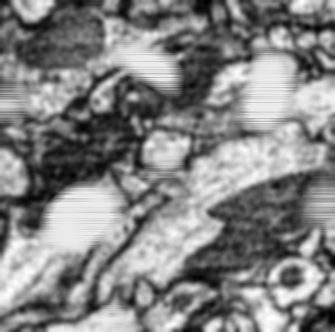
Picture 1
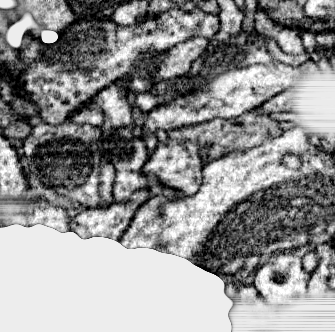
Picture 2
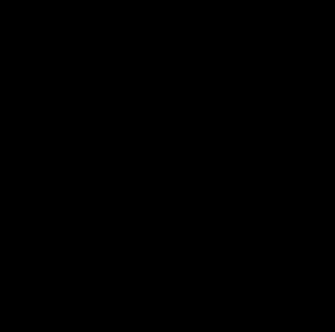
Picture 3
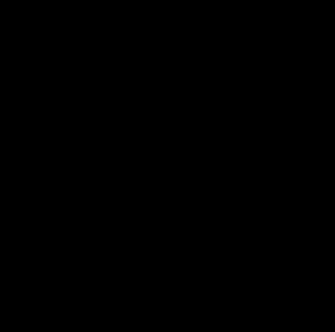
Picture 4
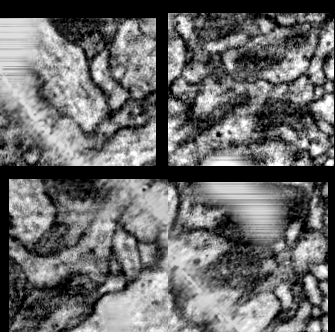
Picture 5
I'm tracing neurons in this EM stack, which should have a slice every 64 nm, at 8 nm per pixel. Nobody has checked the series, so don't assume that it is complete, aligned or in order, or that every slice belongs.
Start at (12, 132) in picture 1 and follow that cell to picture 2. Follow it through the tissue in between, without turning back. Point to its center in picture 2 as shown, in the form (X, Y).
(19, 130)

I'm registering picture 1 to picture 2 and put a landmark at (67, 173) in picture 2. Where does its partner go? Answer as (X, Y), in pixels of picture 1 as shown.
(78, 178)

